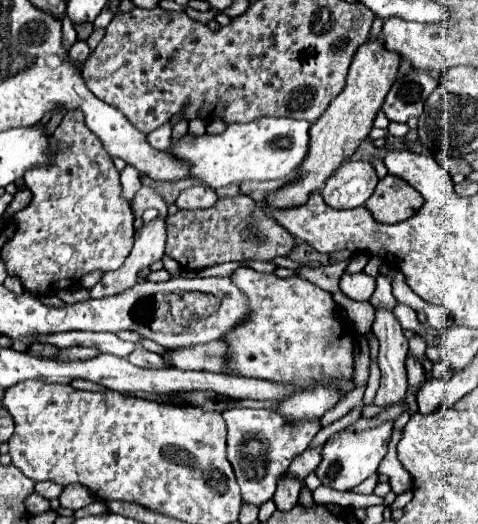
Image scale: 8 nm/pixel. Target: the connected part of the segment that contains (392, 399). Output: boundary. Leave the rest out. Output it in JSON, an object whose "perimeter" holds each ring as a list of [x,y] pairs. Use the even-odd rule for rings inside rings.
{"perimeter":[[[376,308],[372,332],[380,340],[378,366],[382,372],[380,390],[374,398],[374,404],[386,408],[404,400],[406,396],[408,380],[406,380],[404,360],[408,356],[408,340],[404,338],[398,318],[390,310],[382,308]]]}

